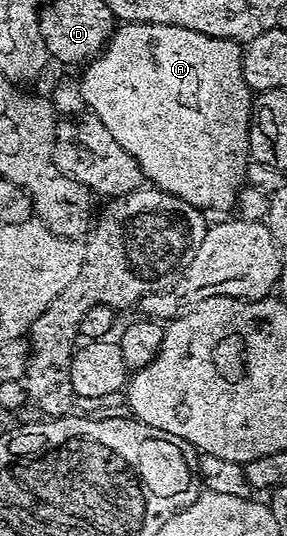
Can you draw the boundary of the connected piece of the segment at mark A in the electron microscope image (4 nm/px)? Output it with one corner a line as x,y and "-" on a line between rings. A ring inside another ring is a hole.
125,24
105,53
84,67
83,96
91,102
92,113
127,148
156,189
174,194
202,212
233,210
251,163
251,91
241,71
242,57
242,47
226,38
212,38
182,26

